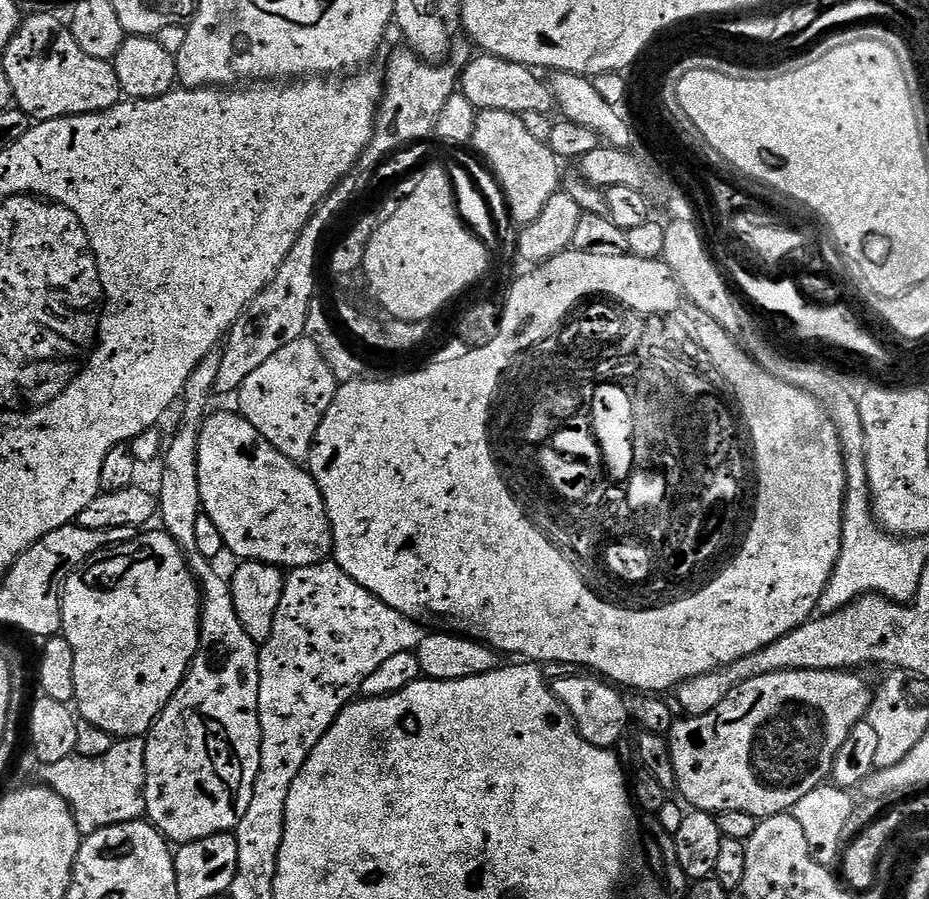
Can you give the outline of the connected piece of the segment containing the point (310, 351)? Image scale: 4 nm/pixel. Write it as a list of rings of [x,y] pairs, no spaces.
[[[301,338],[290,342],[290,346],[282,346],[274,358],[262,362],[262,366],[242,382],[238,412],[262,434],[262,438],[266,438],[266,442],[270,442],[270,446],[286,454],[286,458],[304,462],[312,449],[314,434],[326,410],[330,410],[330,402],[334,402],[337,387],[322,351],[310,339]]]

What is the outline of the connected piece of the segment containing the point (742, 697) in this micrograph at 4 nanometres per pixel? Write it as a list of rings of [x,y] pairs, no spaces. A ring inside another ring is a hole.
[[[786,670],[774,674],[762,674],[762,678],[752,678],[745,684],[738,685],[722,703],[714,706],[714,710],[710,710],[710,714],[677,719],[671,732],[667,734],[668,749],[674,758],[676,787],[679,795],[684,795],[685,802],[692,804],[688,806],[698,812],[719,814],[726,810],[742,810],[742,814],[750,814],[757,818],[777,816],[783,812],[791,813],[796,803],[831,777],[836,755],[850,738],[854,726],[861,724],[867,717],[873,695],[873,689],[871,687],[868,689],[867,682],[852,670]]]

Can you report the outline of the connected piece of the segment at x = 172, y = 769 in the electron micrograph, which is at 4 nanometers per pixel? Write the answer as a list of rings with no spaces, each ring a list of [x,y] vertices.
[[[217,350],[206,354],[206,358],[198,364],[198,370],[194,370],[194,374],[190,374],[190,378],[184,387],[184,395],[182,397],[182,405],[184,404],[184,417],[180,420],[180,425],[176,428],[176,433],[173,434],[172,440],[167,441],[166,447],[162,452],[162,465],[164,469],[160,472],[160,492],[158,491],[158,520],[163,531],[168,533],[170,538],[174,538],[178,542],[178,546],[184,552],[184,557],[188,560],[190,570],[196,575],[200,581],[200,599],[202,607],[200,610],[200,649],[196,651],[196,657],[193,658],[192,664],[188,667],[188,677],[182,682],[182,686],[178,686],[178,690],[174,694],[174,698],[170,698],[170,702],[162,710],[162,714],[152,723],[152,728],[147,734],[146,744],[146,784],[144,792],[144,800],[146,802],[147,819],[163,834],[165,840],[173,845],[189,844],[190,842],[198,842],[200,838],[210,838],[210,834],[222,834],[223,832],[235,833],[236,828],[242,822],[242,818],[246,818],[246,810],[250,807],[250,798],[254,798],[254,782],[258,778],[258,770],[260,769],[260,751],[262,750],[262,730],[260,729],[260,715],[258,714],[258,682],[260,681],[260,648],[258,644],[251,640],[250,635],[242,628],[242,623],[238,620],[237,611],[234,610],[234,598],[231,597],[231,586],[226,576],[216,572],[217,565],[213,561],[206,559],[198,550],[198,542],[194,542],[196,537],[198,518],[202,515],[200,506],[200,491],[198,490],[198,438],[205,420],[210,415],[210,407],[212,396],[216,392],[216,379],[220,373],[222,366],[223,351]]]

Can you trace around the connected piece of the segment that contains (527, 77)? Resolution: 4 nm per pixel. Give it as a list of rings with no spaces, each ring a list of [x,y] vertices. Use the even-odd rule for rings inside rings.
[[[476,54],[463,65],[458,76],[458,88],[480,112],[504,110],[522,117],[526,114],[549,114],[556,108],[556,99],[552,97],[551,83],[540,76],[543,75],[539,71],[530,69],[525,64],[497,56]]]

